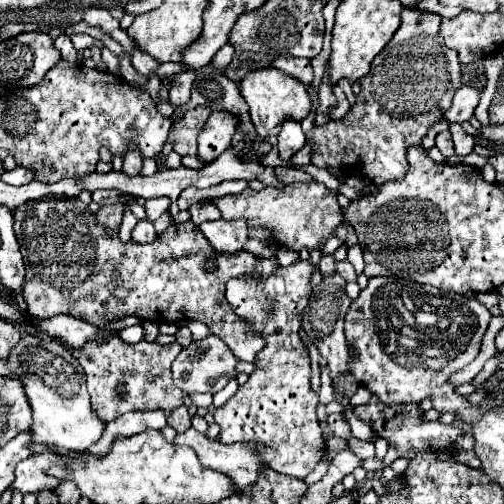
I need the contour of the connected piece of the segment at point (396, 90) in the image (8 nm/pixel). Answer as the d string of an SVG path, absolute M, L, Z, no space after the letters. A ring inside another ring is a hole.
M405 7L395 39L391 39L391 43L387 43L387 47L375 57L371 71L361 79L357 101L367 101L367 105L351 105L343 119L327 121L327 125L317 125L309 131L307 141L313 145L311 163L335 169L345 169L345 165L357 167L375 185L385 183L387 179L403 179L403 173L407 173L407 147L421 143L425 131L441 119L443 111L451 105L451 95L461 87L461 65L455 51L445 47L443 37L439 35L439 23L441 17L437 15L423 15L423 11L411 11L411 7Z

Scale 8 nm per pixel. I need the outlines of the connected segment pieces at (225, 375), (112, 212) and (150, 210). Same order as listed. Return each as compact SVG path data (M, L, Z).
M209 335L189 347L183 347L173 361L173 383L185 393L217 393L235 377L235 365L239 359L231 355L231 349L215 335Z
M103 205L101 211L97 213L97 221L113 231L121 225L121 217L123 217L123 205Z
M167 196L146 200L145 208L148 220L154 222L164 213L170 213L171 199Z

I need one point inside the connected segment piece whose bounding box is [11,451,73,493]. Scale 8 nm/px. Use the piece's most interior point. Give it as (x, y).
(29, 478)

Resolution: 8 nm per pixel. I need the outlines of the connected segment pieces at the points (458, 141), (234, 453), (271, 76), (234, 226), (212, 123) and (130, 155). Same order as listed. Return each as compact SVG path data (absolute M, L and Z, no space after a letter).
M457 123L457 125L451 125L451 127L449 127L449 131L453 133L453 143L455 143L455 155L459 155L459 157L465 157L465 155L469 155L469 153L473 151L475 139L473 139L471 135L463 133L463 129L461 129L461 125L459 125L459 123Z
M193 427L187 429L185 433L179 433L173 439L173 443L191 447L197 453L203 467L227 475L239 489L255 483L263 465L261 455L255 451L261 445L255 443L223 445L217 439L207 439L203 433L195 431Z
M265 67L265 69L257 69L257 71L247 73L243 77L243 81L239 83L239 89L241 89L243 99L249 105L253 125L263 139L269 137L273 131L277 131L287 119L301 121L311 111L311 97L307 93L305 85L301 81L273 69L273 67Z
M243 219L235 221L205 221L199 225L199 231L205 235L209 245L217 253L235 253L241 251L243 243L249 239L247 235L247 223Z
M213 111L197 137L197 157L203 163L215 161L225 149L229 149L231 139L237 131L237 121L227 111Z
M135 143L127 145L127 155L125 155L125 161L123 161L123 171L127 175L137 175L139 169L143 165L143 159L141 159L141 153L139 153L139 147Z

